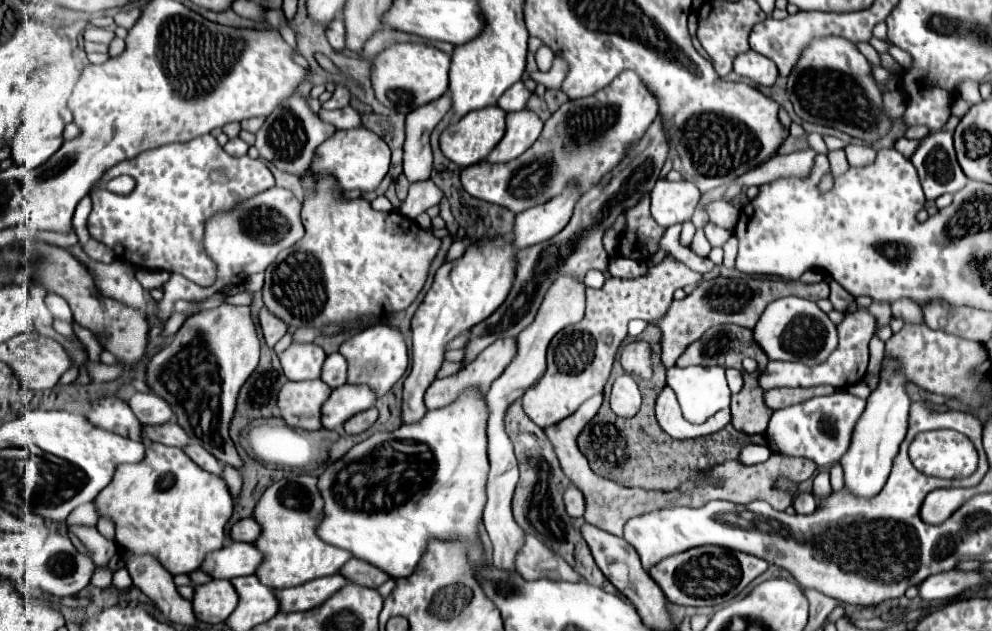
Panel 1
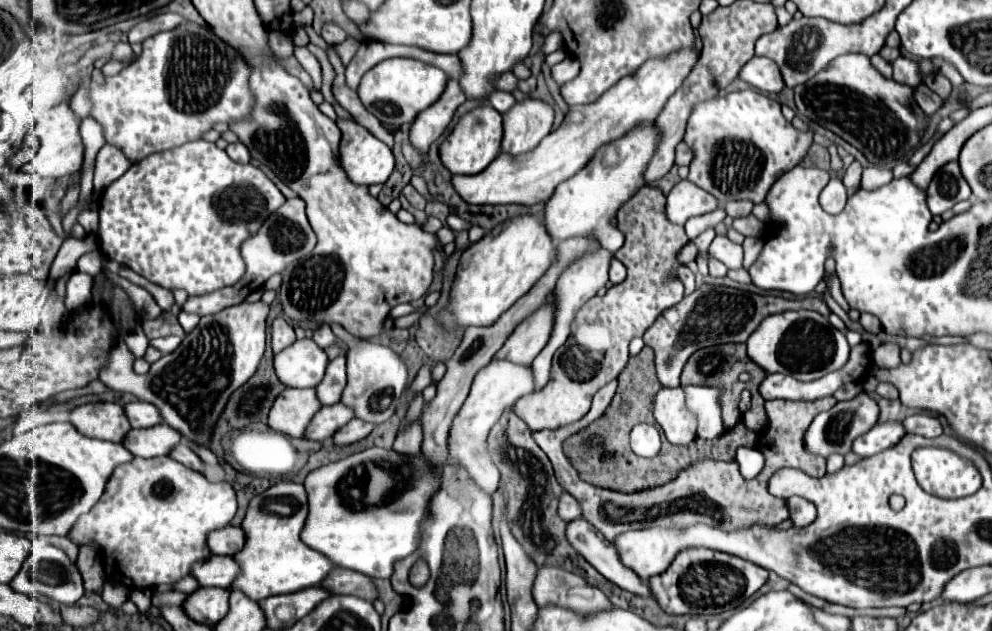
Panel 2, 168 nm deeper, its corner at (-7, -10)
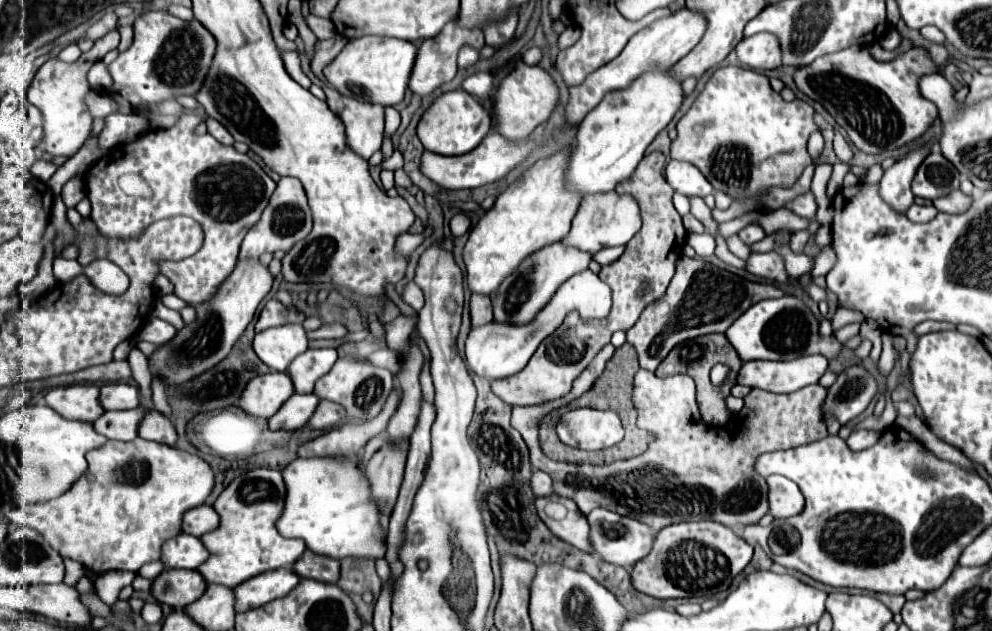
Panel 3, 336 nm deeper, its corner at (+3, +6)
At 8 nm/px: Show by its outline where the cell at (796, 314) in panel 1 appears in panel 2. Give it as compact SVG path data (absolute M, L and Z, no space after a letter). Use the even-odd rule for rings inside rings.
M788 310L764 318L746 344L748 356L768 374L780 372L804 382L822 378L824 374L842 368L850 356L846 336L836 330L826 316L812 310Z

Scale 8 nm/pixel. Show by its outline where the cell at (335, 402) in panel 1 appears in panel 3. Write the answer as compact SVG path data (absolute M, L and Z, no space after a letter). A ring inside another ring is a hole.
M292 394L292 400L288 400L288 404L284 404L284 408L276 412L276 416L268 418L268 428L288 432L302 428L314 414L318 402L320 400L314 394Z

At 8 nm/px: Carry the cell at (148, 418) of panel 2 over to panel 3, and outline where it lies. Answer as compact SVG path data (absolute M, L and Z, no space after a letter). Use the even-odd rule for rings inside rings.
M126 382L116 384L104 384L100 388L100 404L104 404L106 410L130 410L138 408L138 388L130 386Z

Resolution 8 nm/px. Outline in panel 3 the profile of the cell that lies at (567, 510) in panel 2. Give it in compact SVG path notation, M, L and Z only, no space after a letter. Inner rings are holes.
M534 470L532 472L530 484L532 484L534 496L550 496L552 494L552 480L550 480L548 474L544 474L540 470Z

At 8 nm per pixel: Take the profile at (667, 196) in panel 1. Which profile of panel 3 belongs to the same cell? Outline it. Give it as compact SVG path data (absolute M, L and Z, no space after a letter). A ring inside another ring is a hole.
M670 160L670 164L666 166L666 180L668 184L684 194L684 196L708 196L714 192L712 184L704 178L704 174L688 162L678 162L678 160Z

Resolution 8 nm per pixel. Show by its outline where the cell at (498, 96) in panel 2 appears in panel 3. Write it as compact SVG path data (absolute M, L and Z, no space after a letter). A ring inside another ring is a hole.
M476 72L476 74L470 74L464 82L462 82L462 88L472 94L472 96L478 96L478 98L486 98L492 90L492 76L488 72Z

